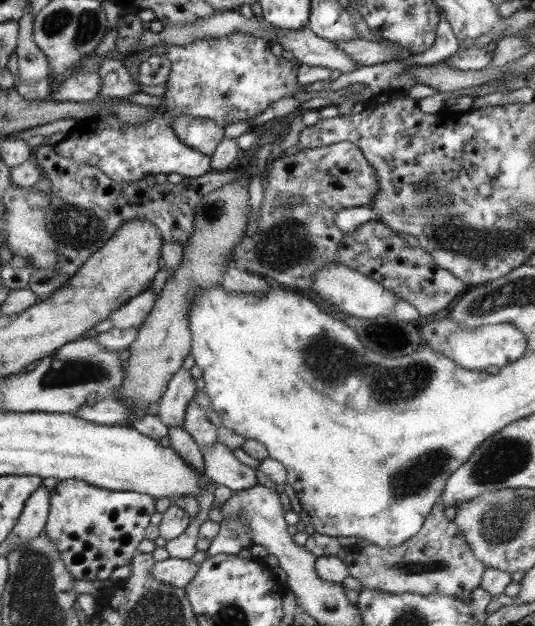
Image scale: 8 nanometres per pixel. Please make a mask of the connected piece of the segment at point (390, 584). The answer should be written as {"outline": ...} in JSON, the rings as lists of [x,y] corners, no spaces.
{"outline":[[[439,498],[419,532],[395,548],[385,550],[373,542],[365,542],[363,538],[331,538],[317,532],[307,538],[305,548],[317,560],[321,556],[333,556],[341,560],[347,568],[347,574],[361,582],[363,590],[379,590],[387,594],[441,594],[467,598],[475,588],[479,588],[481,576],[487,568],[473,558],[465,536],[451,520],[443,516],[443,510],[445,506]]]}

